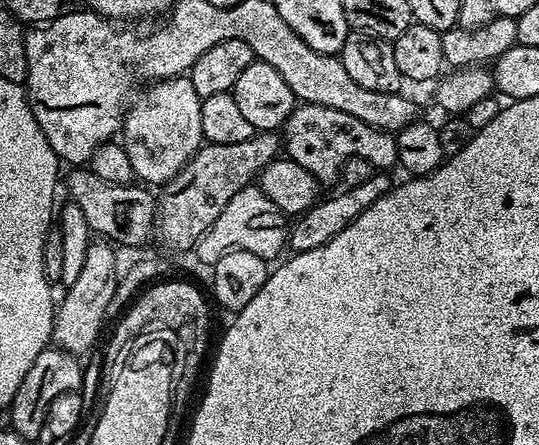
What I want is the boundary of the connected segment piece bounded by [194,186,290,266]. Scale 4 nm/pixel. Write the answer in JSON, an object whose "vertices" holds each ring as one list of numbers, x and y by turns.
{"vertices":[[249,186,238,190,230,202,226,202,226,210,218,214,218,222,208,227,208,232,196,243,194,255,207,266,212,266,216,260,222,258,230,251,249,251,256,254,264,261,271,261,271,256,276,256,286,248,289,239,289,225,286,223,283,212,270,202,270,198,259,186]]}

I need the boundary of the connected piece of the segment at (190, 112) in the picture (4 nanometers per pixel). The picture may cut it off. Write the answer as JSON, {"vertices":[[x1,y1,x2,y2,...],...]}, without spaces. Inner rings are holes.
{"vertices":[[183,75,171,76,169,80,157,80,131,101,124,113,122,143,130,158,132,175,137,181,148,186,167,184,201,148,204,140,201,99,198,90,194,90,191,79]]}

